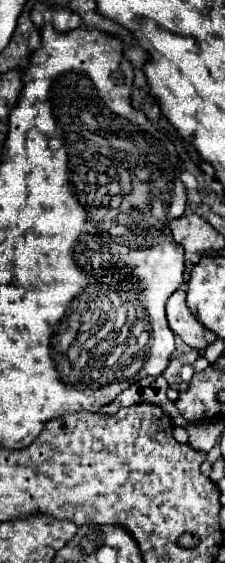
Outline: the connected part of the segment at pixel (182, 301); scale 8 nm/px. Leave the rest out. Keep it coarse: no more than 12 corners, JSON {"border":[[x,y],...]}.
{"border":[[182,288],[166,304],[168,326],[190,348],[206,348],[204,326]]}

